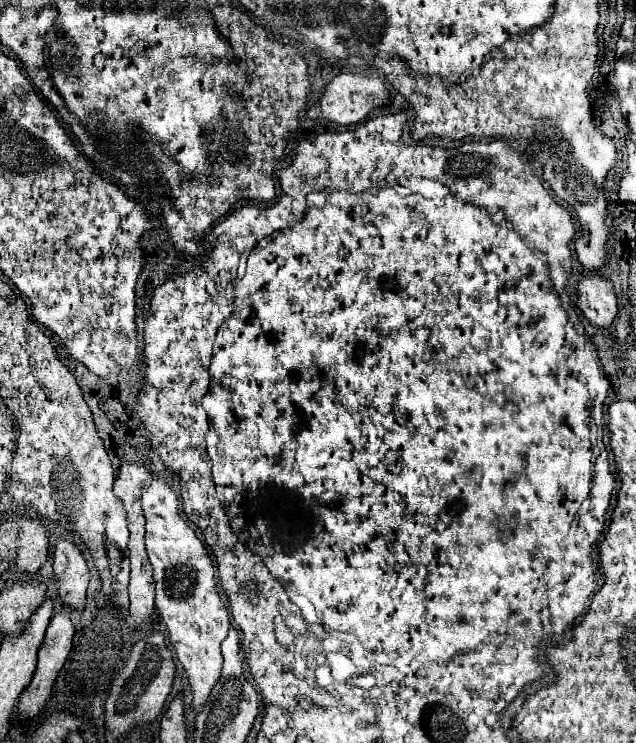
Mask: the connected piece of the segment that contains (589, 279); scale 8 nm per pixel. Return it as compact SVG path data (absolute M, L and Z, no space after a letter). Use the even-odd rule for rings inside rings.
M584 276L578 284L578 308L596 328L610 328L616 318L616 294L612 282L600 276Z

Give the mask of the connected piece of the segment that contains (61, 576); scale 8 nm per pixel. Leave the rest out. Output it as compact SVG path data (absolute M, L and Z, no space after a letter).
M62 538L54 550L54 574L58 580L58 594L68 606L84 610L86 588L90 582L90 570L80 548Z

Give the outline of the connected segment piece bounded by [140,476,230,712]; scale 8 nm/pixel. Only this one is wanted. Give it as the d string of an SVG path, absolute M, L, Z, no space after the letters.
M162 476L146 480L142 484L140 500L146 516L146 552L156 580L156 608L162 624L168 628L176 656L188 674L194 694L192 708L200 712L220 676L220 644L230 628L228 610L216 590L212 556L196 532L180 516L180 500L168 480Z

